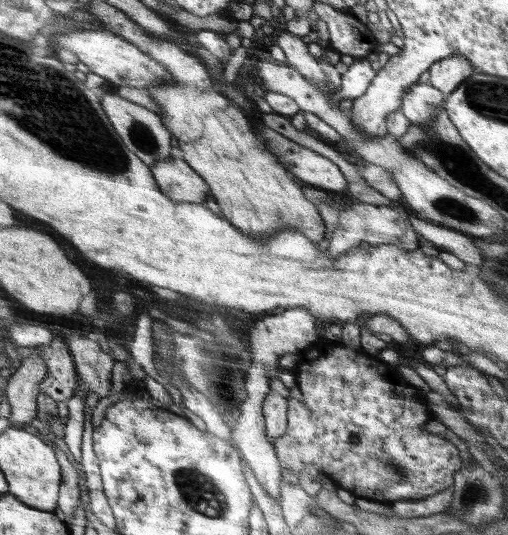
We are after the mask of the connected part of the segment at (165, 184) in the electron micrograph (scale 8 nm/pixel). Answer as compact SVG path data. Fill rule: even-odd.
M184 158L161 160L152 166L161 189L176 202L206 202L213 190L209 182Z

